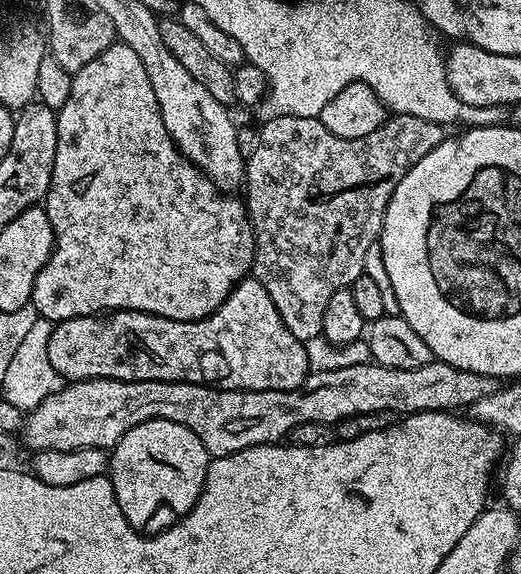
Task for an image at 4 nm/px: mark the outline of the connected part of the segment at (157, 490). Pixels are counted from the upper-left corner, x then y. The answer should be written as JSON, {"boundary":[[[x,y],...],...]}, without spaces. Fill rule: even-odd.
{"boundary":[[[150,420],[141,422],[141,426],[133,426],[133,430],[122,436],[109,452],[109,479],[113,486],[113,494],[117,494],[117,506],[121,506],[121,514],[125,514],[127,521],[136,530],[143,530],[153,512],[162,504],[169,505],[178,514],[190,512],[195,501],[199,499],[203,490],[203,480],[207,477],[207,464],[199,461],[199,456],[207,456],[201,438],[197,438],[193,430],[177,422]]]}

